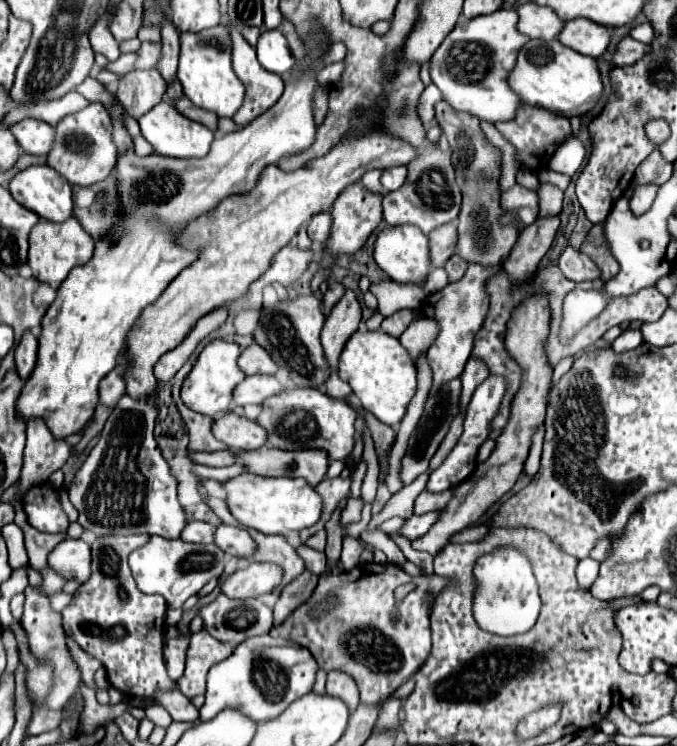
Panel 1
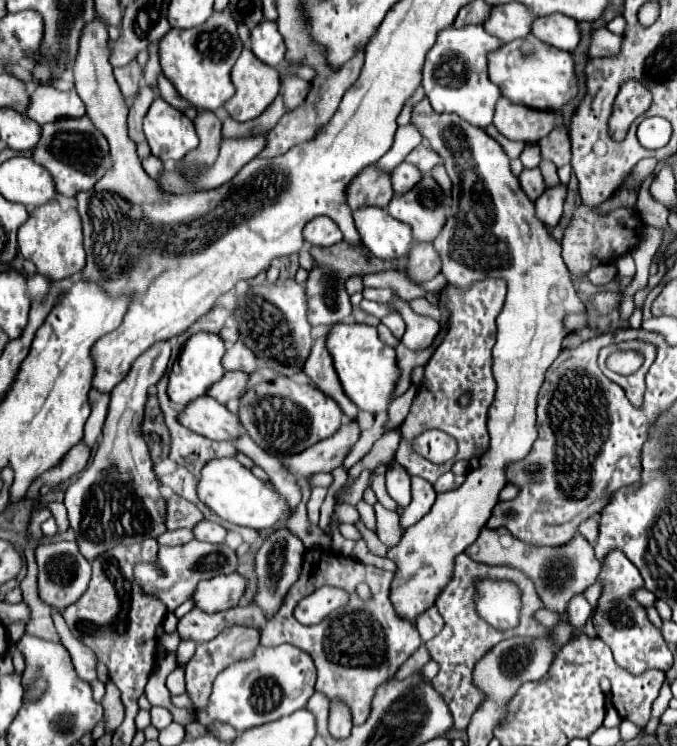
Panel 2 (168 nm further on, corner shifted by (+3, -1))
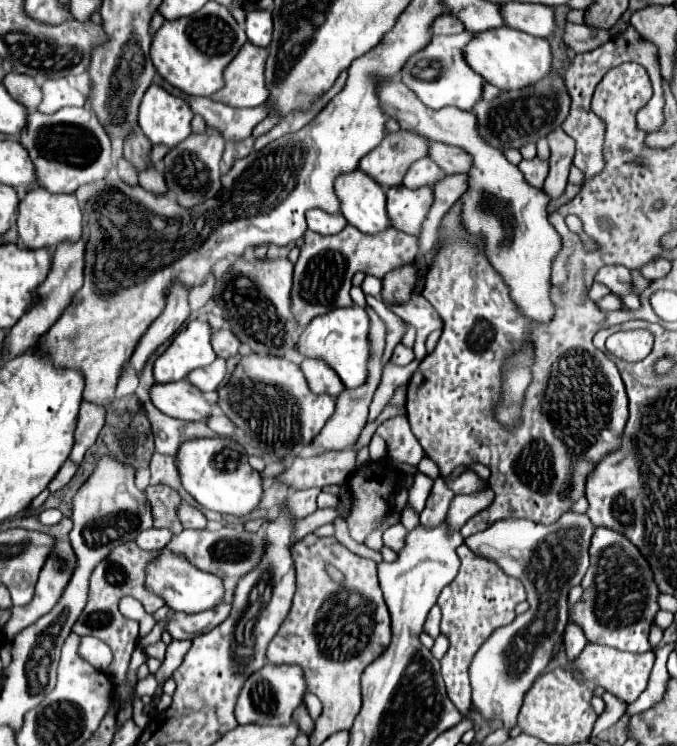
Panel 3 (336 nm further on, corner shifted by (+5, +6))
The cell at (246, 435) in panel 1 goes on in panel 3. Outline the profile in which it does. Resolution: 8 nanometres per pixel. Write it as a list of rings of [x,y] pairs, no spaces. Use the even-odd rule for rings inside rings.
[[[188,380],[152,384],[150,400],[160,412],[172,418],[206,420],[206,416],[210,416],[210,404],[204,400],[202,392],[198,392],[198,388],[194,388]]]

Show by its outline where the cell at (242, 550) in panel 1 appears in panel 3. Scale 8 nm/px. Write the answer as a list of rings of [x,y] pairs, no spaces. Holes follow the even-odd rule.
[[[180,504],[180,508],[176,508],[176,514],[184,528],[204,528],[206,526],[206,516],[190,504]]]

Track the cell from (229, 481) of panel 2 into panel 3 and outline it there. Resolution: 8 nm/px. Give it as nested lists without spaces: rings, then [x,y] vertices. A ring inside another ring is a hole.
[[[216,436],[186,440],[178,446],[174,460],[184,490],[204,508],[230,516],[246,516],[258,506],[258,500],[262,496],[262,478],[248,464],[244,446],[234,438]]]

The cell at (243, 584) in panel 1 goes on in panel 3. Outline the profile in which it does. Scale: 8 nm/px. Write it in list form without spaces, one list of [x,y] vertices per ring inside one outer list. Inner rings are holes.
[[[160,548],[158,556],[152,562],[146,564],[144,582],[146,582],[144,588],[148,592],[156,594],[158,598],[162,598],[170,610],[186,612],[186,614],[194,614],[194,612],[202,612],[202,610],[214,608],[216,604],[222,602],[222,594],[224,594],[222,580],[210,576],[208,572],[198,570],[192,562],[186,560],[186,556],[174,554],[168,548]]]

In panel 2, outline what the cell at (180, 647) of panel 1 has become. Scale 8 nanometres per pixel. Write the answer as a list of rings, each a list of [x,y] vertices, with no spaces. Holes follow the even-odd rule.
[[[176,669],[166,677],[166,687],[170,689],[172,695],[182,695],[184,693],[184,671]]]

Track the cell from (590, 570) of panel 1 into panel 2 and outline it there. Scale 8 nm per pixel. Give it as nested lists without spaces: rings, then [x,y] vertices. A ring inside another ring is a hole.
[[[578,593],[578,595],[574,595],[570,599],[570,603],[568,603],[568,615],[570,615],[570,623],[572,623],[574,629],[582,629],[582,625],[586,623],[586,619],[588,619],[590,613],[592,613],[592,607],[586,601],[584,593]]]

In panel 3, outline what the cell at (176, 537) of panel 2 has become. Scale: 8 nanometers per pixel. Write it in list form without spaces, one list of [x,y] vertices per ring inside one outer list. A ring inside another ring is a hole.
[[[150,528],[150,530],[140,532],[140,536],[136,538],[136,544],[142,550],[160,550],[160,548],[164,548],[170,542],[170,538],[172,538],[170,530]]]

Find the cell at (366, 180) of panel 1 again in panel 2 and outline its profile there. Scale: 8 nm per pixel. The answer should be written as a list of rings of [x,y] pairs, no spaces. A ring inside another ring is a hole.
[[[410,121],[408,125],[398,127],[392,149],[390,149],[380,161],[376,161],[374,167],[376,167],[380,173],[392,171],[396,165],[400,165],[400,163],[404,161],[404,157],[406,157],[414,147],[418,147],[418,145],[422,143],[422,139],[424,139],[424,137],[422,137],[420,129],[418,129],[412,121]]]

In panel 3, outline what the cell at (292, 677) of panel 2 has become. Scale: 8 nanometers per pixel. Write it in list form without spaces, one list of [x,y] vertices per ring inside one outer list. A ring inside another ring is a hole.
[[[266,664],[260,672],[246,680],[238,704],[236,704],[236,720],[238,724],[270,724],[270,726],[286,726],[292,718],[292,712],[302,702],[306,694],[306,684],[302,670],[298,666],[274,666]]]

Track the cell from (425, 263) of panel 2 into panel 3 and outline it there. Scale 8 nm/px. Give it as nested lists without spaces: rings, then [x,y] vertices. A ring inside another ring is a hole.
[[[408,264],[408,266],[402,266],[398,270],[392,270],[388,272],[382,282],[382,300],[386,306],[396,306],[396,304],[404,304],[410,300],[410,294],[414,290],[414,284],[416,284],[416,266],[414,264]]]

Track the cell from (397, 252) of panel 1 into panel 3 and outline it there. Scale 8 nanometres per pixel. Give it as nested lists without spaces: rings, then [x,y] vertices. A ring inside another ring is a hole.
[[[360,168],[338,176],[334,190],[340,200],[340,214],[360,232],[374,234],[390,226],[386,220],[384,188]]]

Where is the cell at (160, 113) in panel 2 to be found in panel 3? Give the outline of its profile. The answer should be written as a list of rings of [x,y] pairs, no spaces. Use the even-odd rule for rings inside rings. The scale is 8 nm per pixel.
[[[152,84],[140,104],[140,128],[152,144],[166,144],[174,148],[190,136],[190,106],[166,92],[162,86]]]

